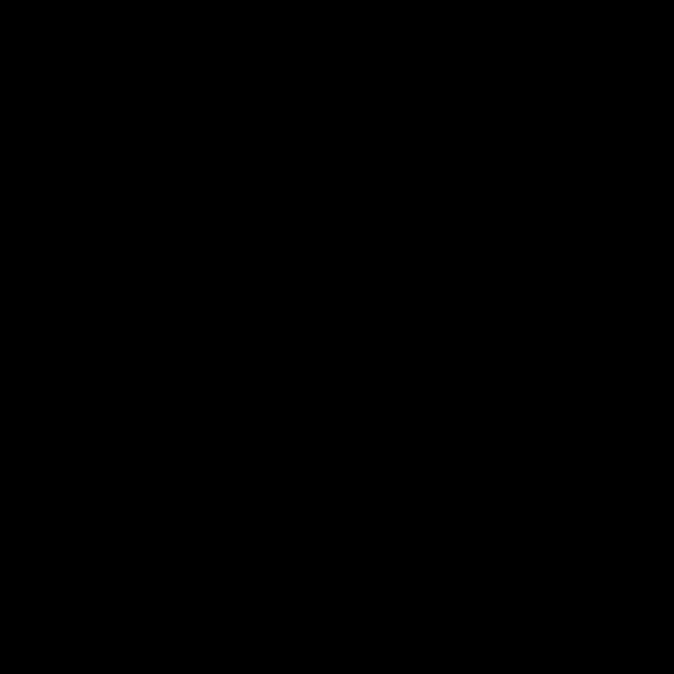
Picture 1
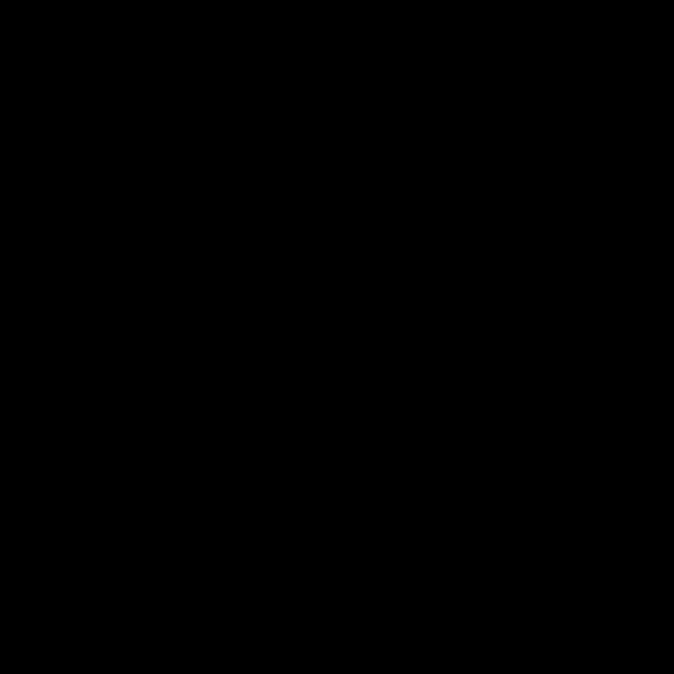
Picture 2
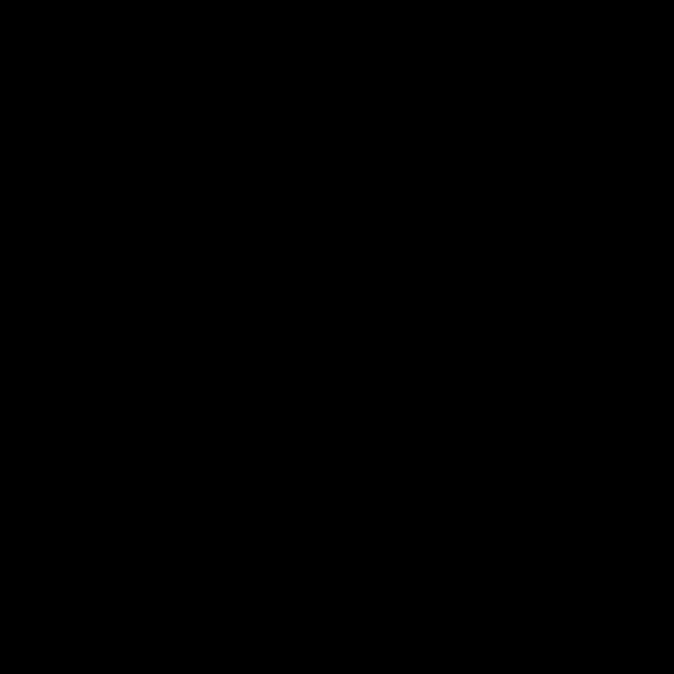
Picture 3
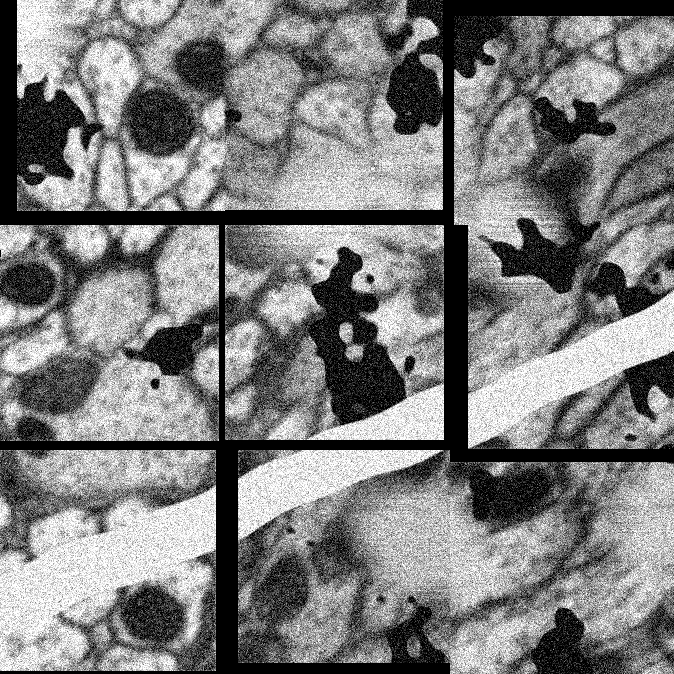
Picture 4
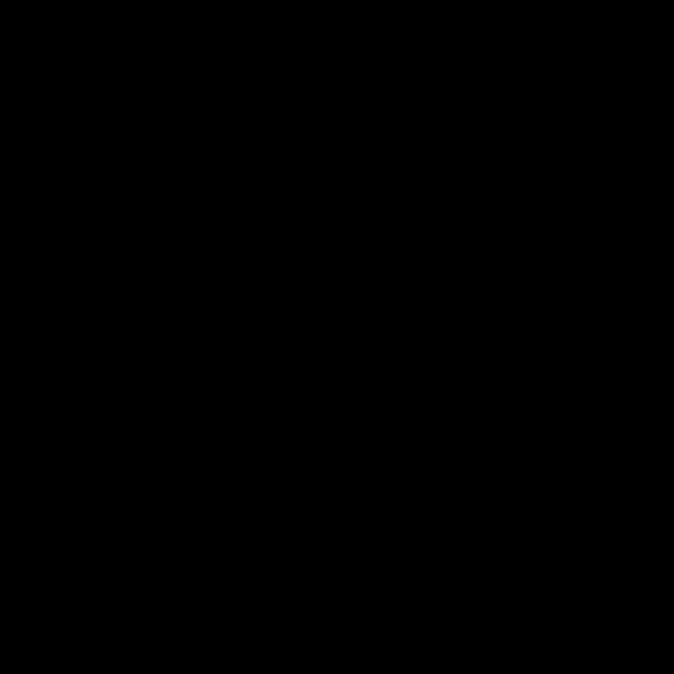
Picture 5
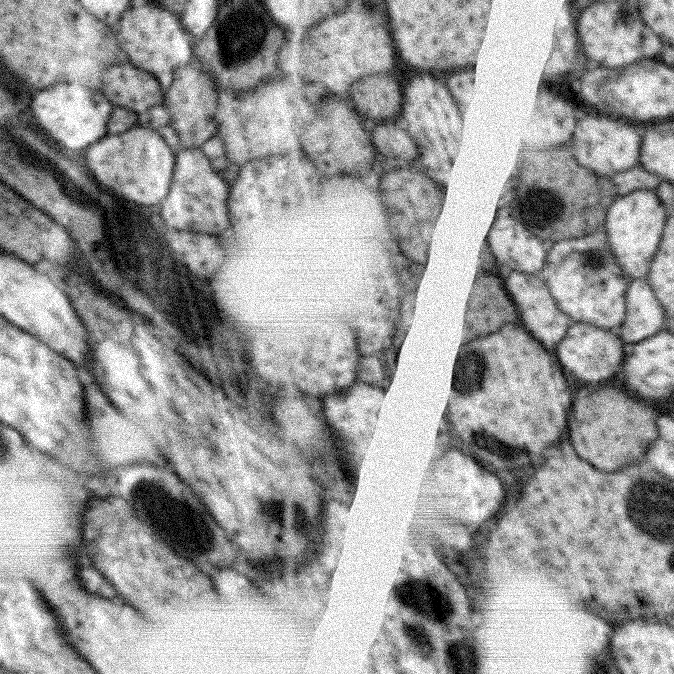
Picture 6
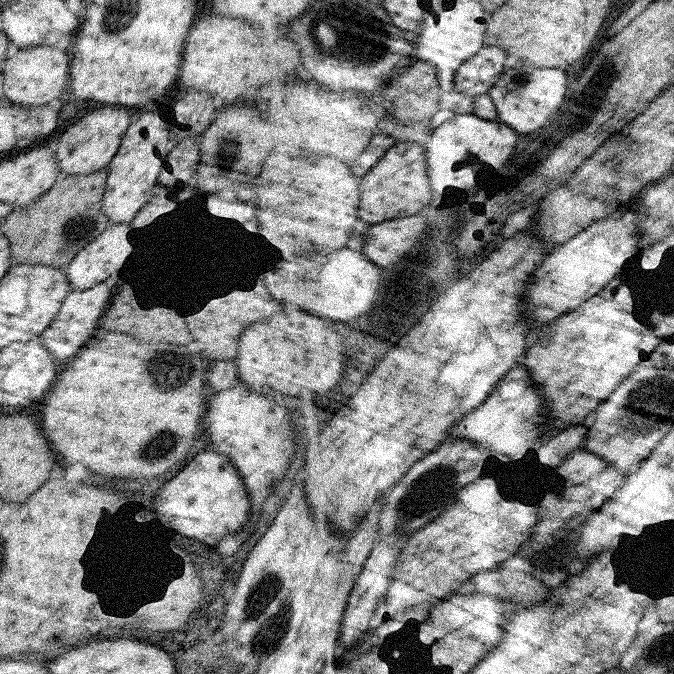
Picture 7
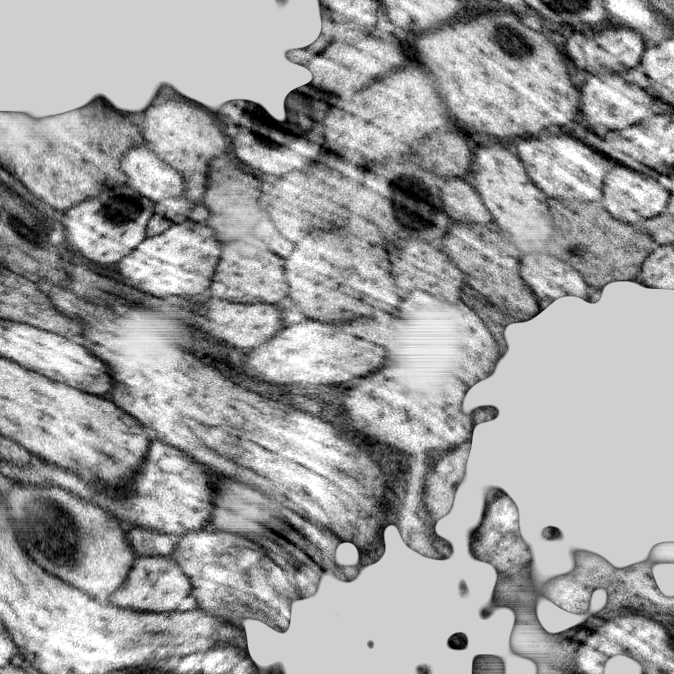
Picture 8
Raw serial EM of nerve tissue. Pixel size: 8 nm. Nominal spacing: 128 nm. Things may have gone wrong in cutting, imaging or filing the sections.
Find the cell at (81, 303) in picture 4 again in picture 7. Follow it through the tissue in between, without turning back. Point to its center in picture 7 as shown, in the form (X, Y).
(12, 456)

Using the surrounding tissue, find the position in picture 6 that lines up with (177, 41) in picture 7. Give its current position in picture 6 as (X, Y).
(390, 24)

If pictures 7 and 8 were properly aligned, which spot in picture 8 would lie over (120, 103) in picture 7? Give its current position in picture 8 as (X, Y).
(528, 128)

